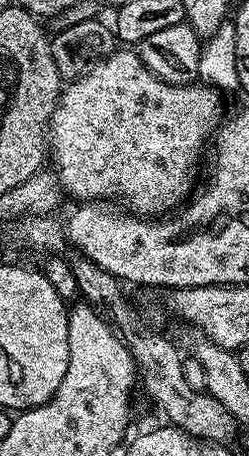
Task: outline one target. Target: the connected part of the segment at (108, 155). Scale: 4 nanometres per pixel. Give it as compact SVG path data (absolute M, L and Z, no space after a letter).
M116 50L109 53L103 60L98 60L87 73L79 80L72 80L59 93L59 101L51 115L49 129L49 160L53 165L53 171L59 178L59 185L68 197L72 196L75 202L118 202L128 213L144 218L158 218L172 210L178 209L196 191L195 175L199 172L199 159L204 159L205 149L209 141L215 135L215 129L224 119L223 112L224 93L210 84L192 82L190 84L170 84L157 74L153 74L141 62L138 51Z

